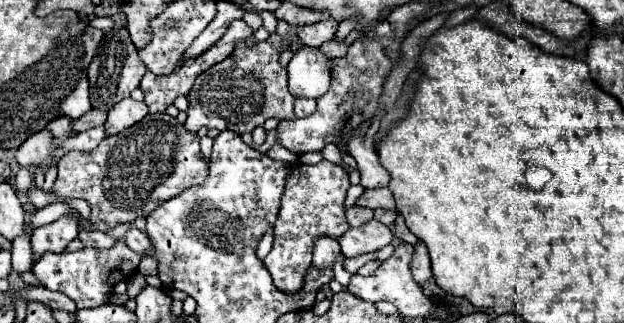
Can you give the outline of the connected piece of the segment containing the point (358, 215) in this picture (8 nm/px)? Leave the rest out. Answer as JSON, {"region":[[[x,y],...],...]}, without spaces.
{"region":[[[352,206],[346,210],[346,220],[352,228],[362,226],[366,222],[370,222],[374,218],[374,212],[370,208],[360,208],[360,206]]]}

